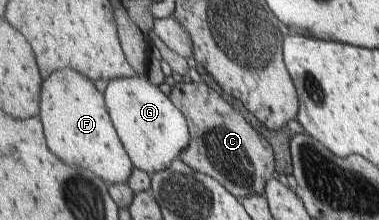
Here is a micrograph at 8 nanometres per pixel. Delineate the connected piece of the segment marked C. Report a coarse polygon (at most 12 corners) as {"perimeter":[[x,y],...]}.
{"perimeter":[[175,83],[181,158],[240,200],[275,177],[271,143],[213,87]]}

